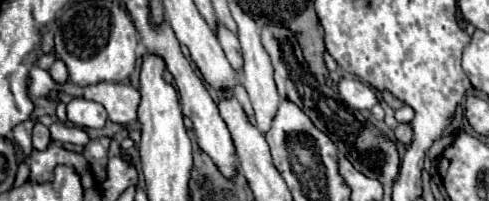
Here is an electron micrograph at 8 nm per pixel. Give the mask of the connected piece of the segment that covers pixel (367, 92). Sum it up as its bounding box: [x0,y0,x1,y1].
[337,77,377,111]

